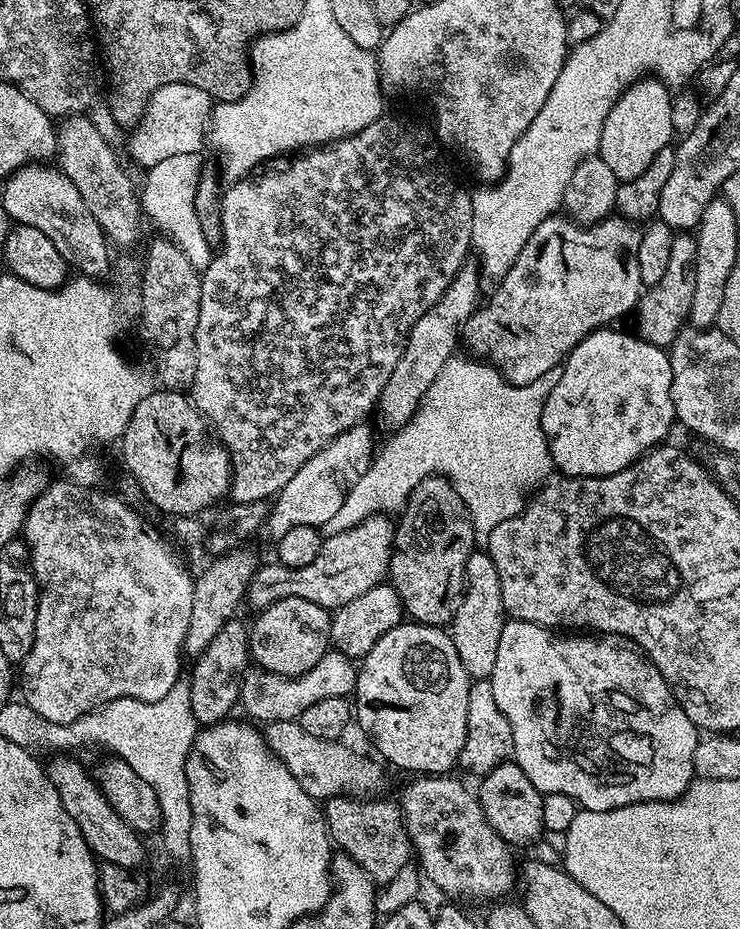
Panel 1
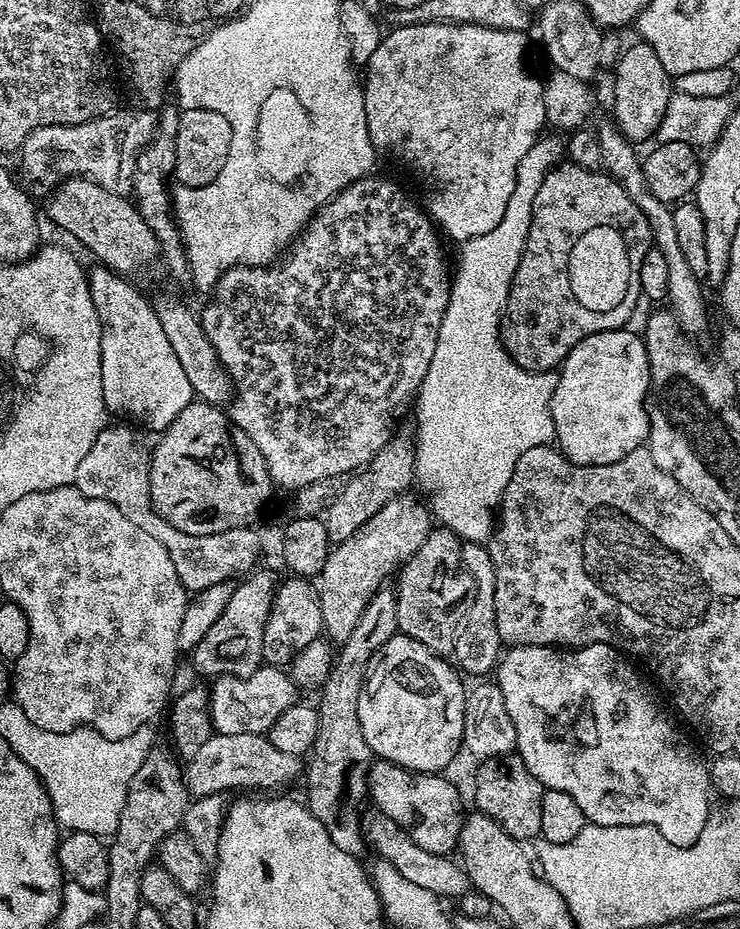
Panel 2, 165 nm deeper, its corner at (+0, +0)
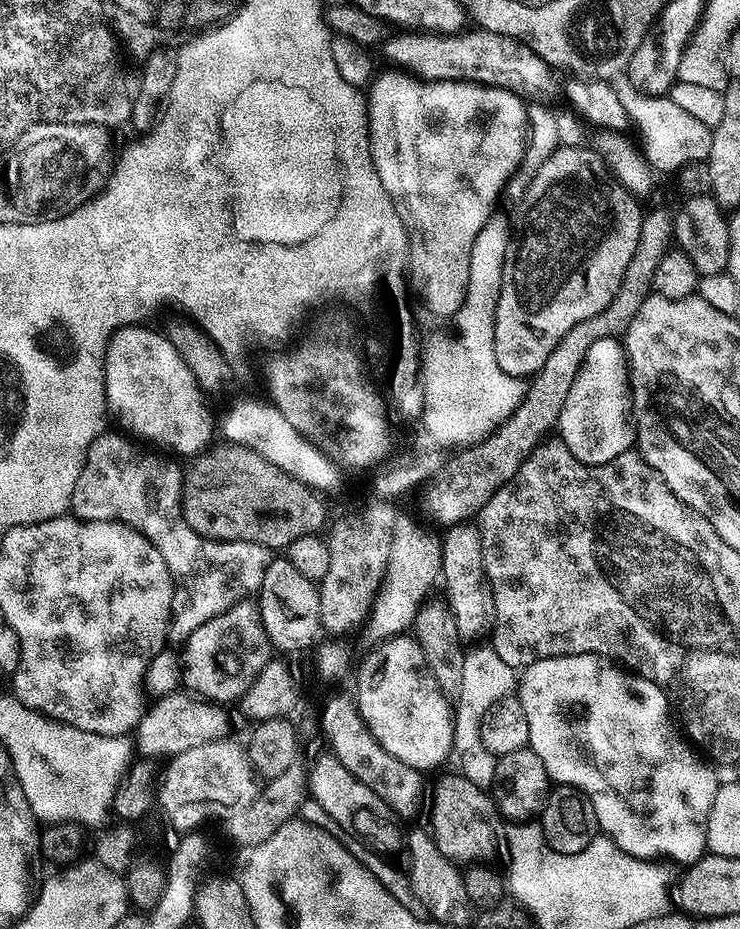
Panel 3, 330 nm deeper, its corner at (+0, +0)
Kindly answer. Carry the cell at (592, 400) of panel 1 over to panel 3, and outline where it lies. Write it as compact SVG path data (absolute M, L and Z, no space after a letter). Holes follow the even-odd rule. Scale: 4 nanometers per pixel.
M603 339L586 350L578 378L574 378L570 394L566 394L566 406L562 406L558 425L559 439L563 440L574 458L587 464L605 464L633 447L634 428L630 423L628 383L627 357L619 339Z

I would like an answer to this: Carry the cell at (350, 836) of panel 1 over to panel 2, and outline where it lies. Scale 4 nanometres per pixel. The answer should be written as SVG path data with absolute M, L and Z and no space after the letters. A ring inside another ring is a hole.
M388 586L382 587L371 602L369 602L354 626L347 640L341 643L337 656L333 661L331 674L327 682L320 689L320 704L317 705L319 714L319 728L316 741L310 755L306 760L306 776L308 772L308 800L306 806L326 826L326 834L338 846L338 850L346 850L346 854L360 858L366 850L366 832L362 827L362 816L360 820L360 807L368 796L368 768L374 759L366 738L362 735L361 722L358 719L358 698L364 685L365 672L368 669L370 658L394 635L397 635L397 598L395 591Z

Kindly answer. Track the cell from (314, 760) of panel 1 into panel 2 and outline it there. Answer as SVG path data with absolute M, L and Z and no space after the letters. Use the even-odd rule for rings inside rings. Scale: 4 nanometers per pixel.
M243 732L242 734L213 734L210 742L194 754L194 758L186 764L186 783L193 797L202 797L223 793L223 788L276 788L279 784L288 784L302 772L301 757L286 754L286 750L278 750L267 735L259 732Z

